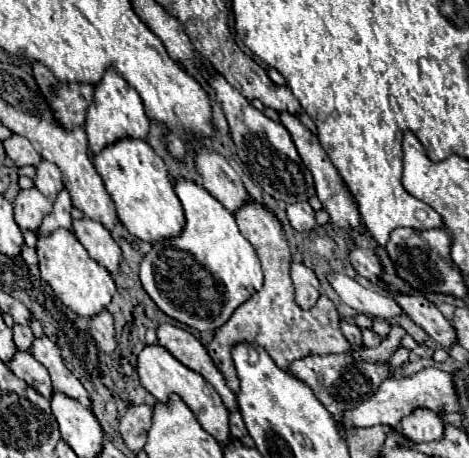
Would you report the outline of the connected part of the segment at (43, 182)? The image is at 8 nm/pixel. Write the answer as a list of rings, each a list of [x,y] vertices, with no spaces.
[[[43,160],[39,166],[37,166],[37,176],[35,176],[35,188],[45,194],[51,202],[55,200],[55,196],[59,194],[59,190],[63,188],[63,182],[61,182],[61,172],[59,168],[53,164],[53,162],[47,162]]]

